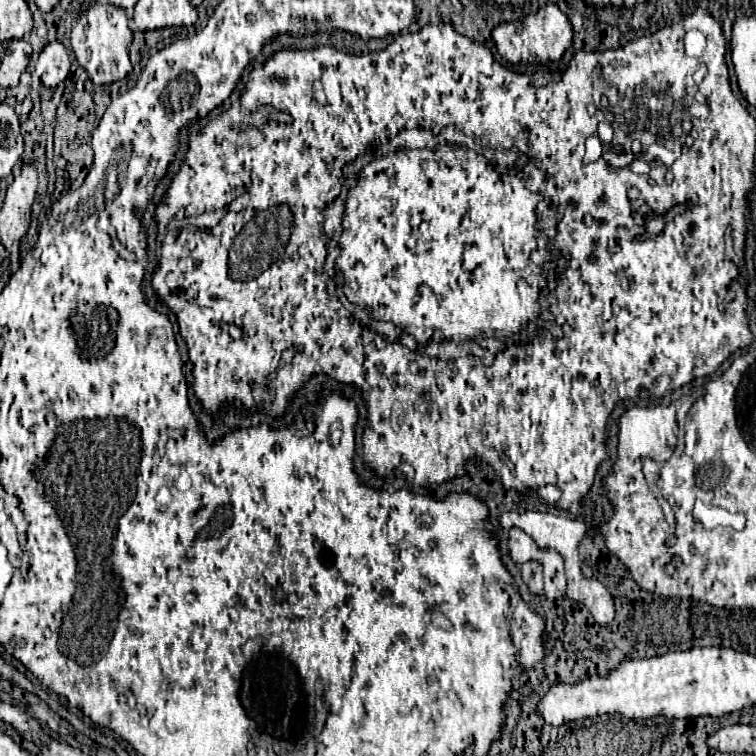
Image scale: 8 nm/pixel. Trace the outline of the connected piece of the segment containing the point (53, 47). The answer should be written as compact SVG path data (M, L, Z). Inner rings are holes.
M53 41L41 51L37 67L35 67L45 87L59 85L69 75L69 69L71 69L71 59L61 41Z

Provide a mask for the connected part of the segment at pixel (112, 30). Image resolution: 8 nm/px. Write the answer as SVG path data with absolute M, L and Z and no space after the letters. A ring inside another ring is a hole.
M97 3L91 9L87 9L81 17L81 23L75 23L71 29L71 47L75 51L75 57L81 67L89 73L91 81L97 85L113 83L123 79L131 71L131 61L129 61L129 51L127 47L131 45L133 33L129 29L129 19L123 7L113 5L113 3Z

